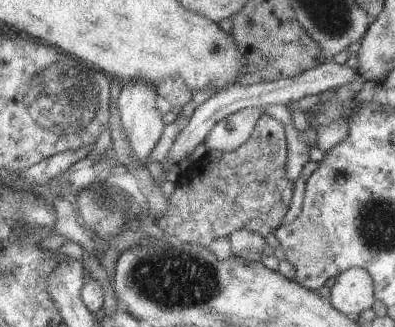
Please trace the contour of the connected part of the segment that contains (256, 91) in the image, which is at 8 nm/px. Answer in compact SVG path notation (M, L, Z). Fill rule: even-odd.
M330 59L324 61L319 66L313 67L291 78L273 82L259 82L258 84L249 86L241 86L238 82L234 82L218 90L206 101L198 104L189 117L189 122L176 134L163 164L171 161L175 163L180 161L184 156L191 153L198 143L203 141L210 128L218 120L242 108L261 108L263 105L270 105L270 103L286 105L287 103L299 100L301 97L313 96L320 94L322 91L326 91L326 89L332 89L332 87L337 88L338 86L361 80L364 83L363 77L355 69L351 69L346 63L340 65Z

